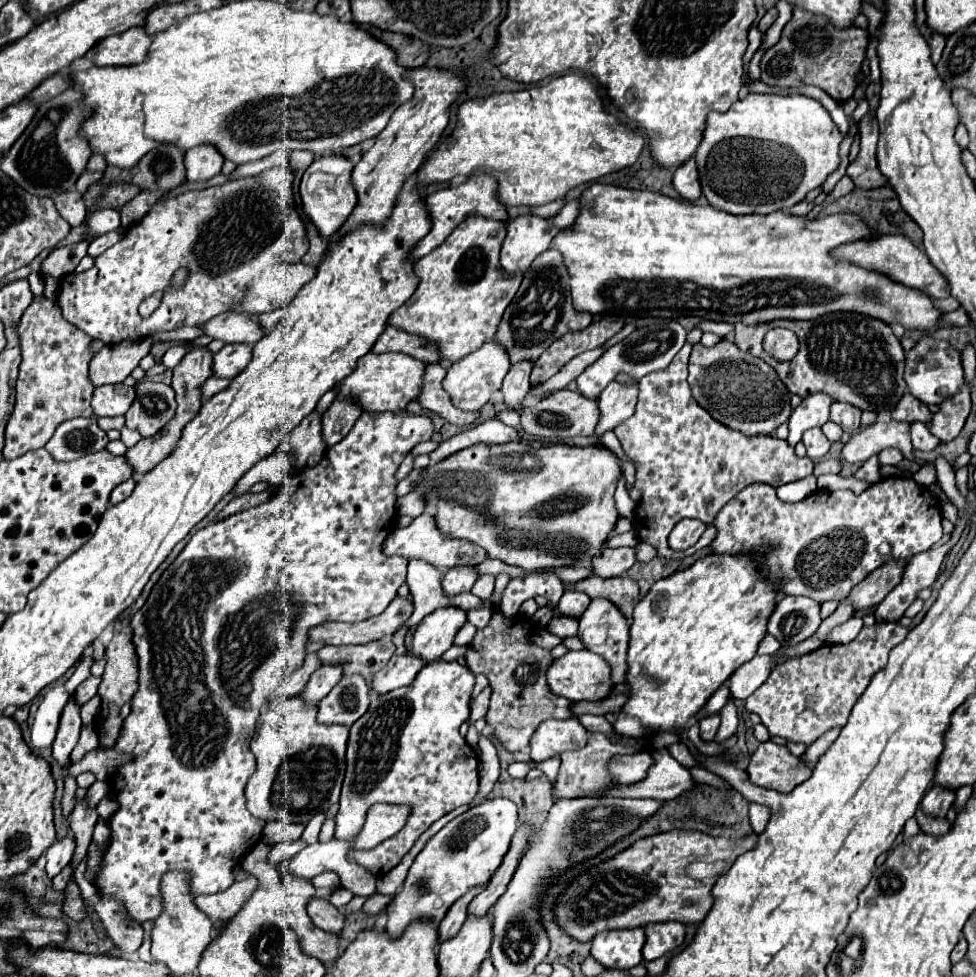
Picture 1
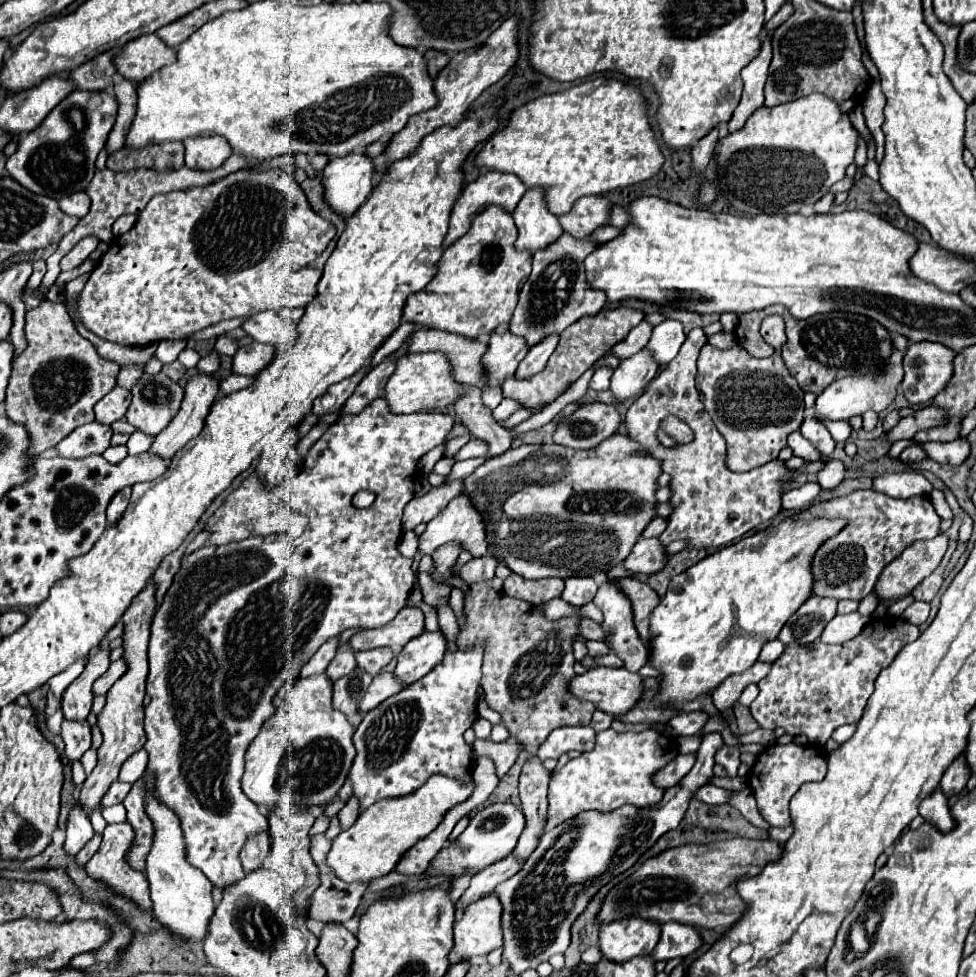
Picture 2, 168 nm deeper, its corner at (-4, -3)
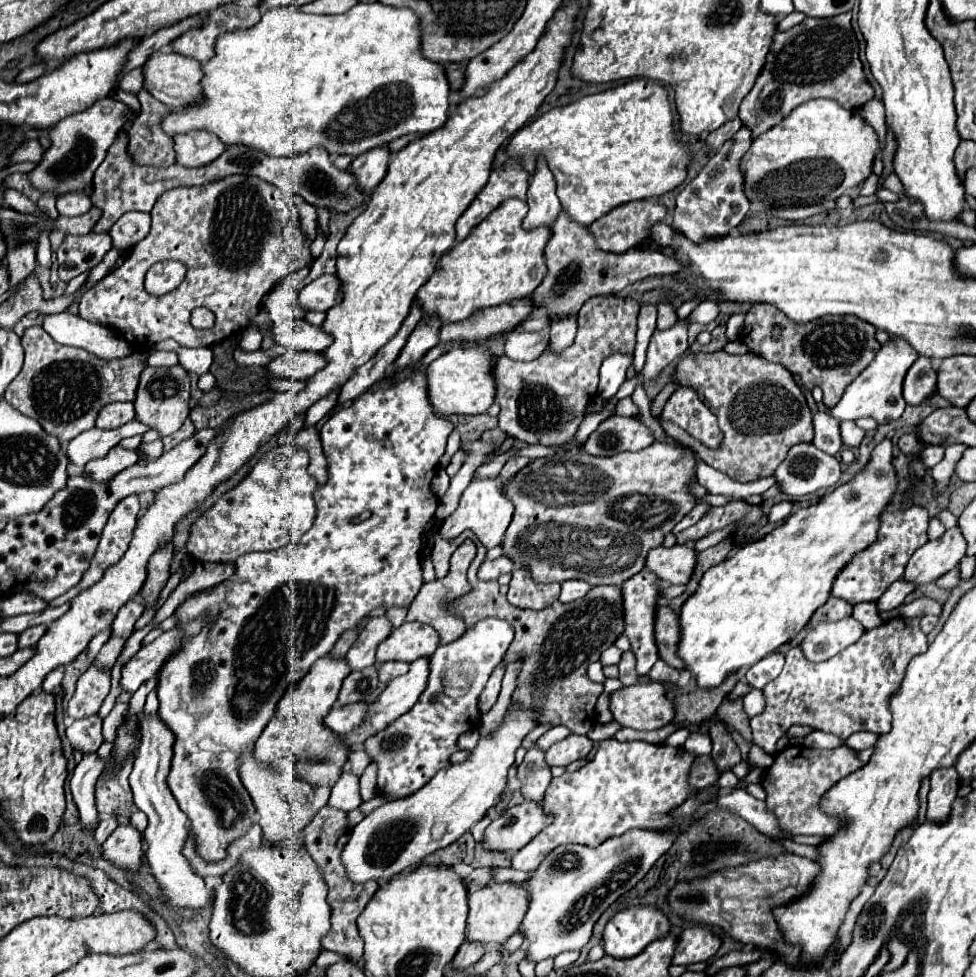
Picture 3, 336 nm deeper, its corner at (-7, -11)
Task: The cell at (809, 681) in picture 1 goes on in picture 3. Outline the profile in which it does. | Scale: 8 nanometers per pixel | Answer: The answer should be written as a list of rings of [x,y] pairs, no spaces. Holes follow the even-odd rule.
[[[920,616],[908,618],[908,624],[904,622],[904,618],[892,618],[874,630],[866,630],[862,634],[862,638],[858,642],[854,642],[850,648],[842,650],[834,658],[824,660],[820,664],[802,660],[802,650],[790,648],[786,652],[786,664],[784,664],[782,674],[764,686],[764,698],[768,704],[764,714],[750,720],[752,742],[756,746],[760,746],[766,754],[774,756],[778,738],[782,734],[786,734],[792,724],[806,724],[806,726],[812,726],[820,732],[836,734],[844,740],[850,734],[860,732],[860,730],[874,732],[874,734],[890,732],[890,720],[892,720],[890,696],[894,696],[894,692],[898,692],[898,684],[904,680],[908,662],[914,656],[924,654],[926,650],[928,650],[928,642],[926,642],[926,634],[920,630]]]

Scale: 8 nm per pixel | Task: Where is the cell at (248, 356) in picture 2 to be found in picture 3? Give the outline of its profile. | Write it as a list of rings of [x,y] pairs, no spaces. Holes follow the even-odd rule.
[[[286,352],[268,364],[268,370],[278,378],[308,380],[314,372],[326,366],[326,356],[318,352]]]

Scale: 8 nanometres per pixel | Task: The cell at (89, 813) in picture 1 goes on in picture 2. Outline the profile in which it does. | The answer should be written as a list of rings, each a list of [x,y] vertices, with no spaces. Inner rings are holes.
[[[149,584],[145,586],[139,596],[131,602],[127,612],[123,614],[121,622],[125,624],[123,630],[123,660],[127,660],[127,672],[109,688],[107,702],[103,712],[97,716],[97,726],[103,734],[103,744],[97,750],[97,766],[87,776],[79,790],[79,806],[87,812],[95,812],[101,808],[101,800],[109,786],[117,780],[121,764],[145,744],[143,732],[143,698],[145,698],[145,678],[147,678],[147,646],[149,646],[149,626],[155,612],[155,588]]]

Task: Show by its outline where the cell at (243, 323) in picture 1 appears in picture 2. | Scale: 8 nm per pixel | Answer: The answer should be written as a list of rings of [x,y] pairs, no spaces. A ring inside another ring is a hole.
[[[271,310],[249,316],[241,324],[241,330],[255,342],[271,346],[289,346],[297,338],[295,324],[283,320],[277,312]]]

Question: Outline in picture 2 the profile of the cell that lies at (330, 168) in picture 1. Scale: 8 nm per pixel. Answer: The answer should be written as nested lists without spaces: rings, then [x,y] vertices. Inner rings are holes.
[[[351,152],[343,158],[331,158],[329,164],[323,168],[323,180],[321,180],[323,200],[335,214],[339,214],[343,220],[347,220],[349,216],[353,216],[357,212],[357,208],[373,192],[371,176],[373,176],[373,162],[363,152]]]

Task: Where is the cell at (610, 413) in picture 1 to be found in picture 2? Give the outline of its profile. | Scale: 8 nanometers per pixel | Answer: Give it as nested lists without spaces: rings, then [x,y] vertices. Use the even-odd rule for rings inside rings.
[[[641,350],[635,356],[621,360],[621,366],[613,372],[611,392],[617,402],[637,398],[645,386],[655,378],[659,366],[653,362],[651,354]]]

